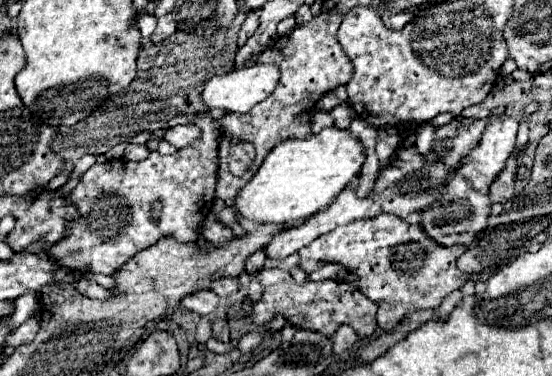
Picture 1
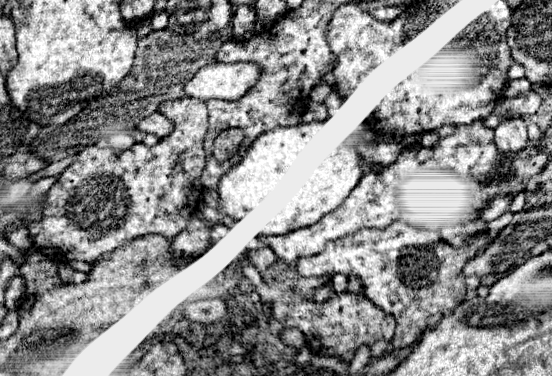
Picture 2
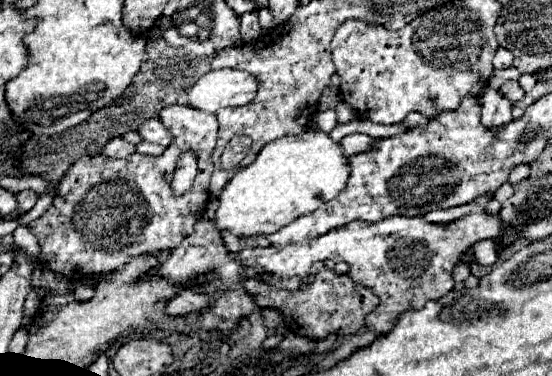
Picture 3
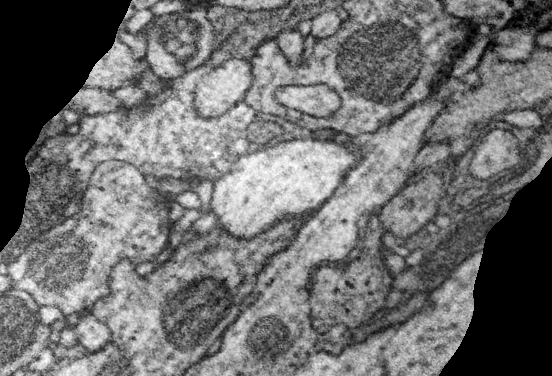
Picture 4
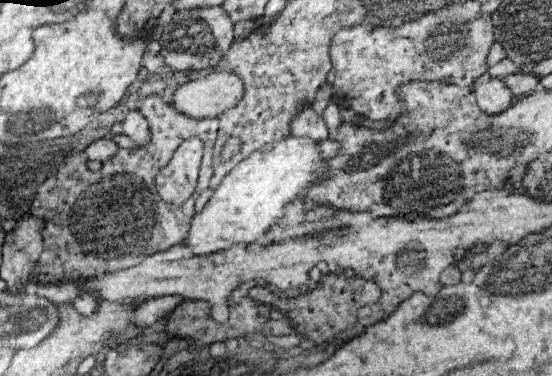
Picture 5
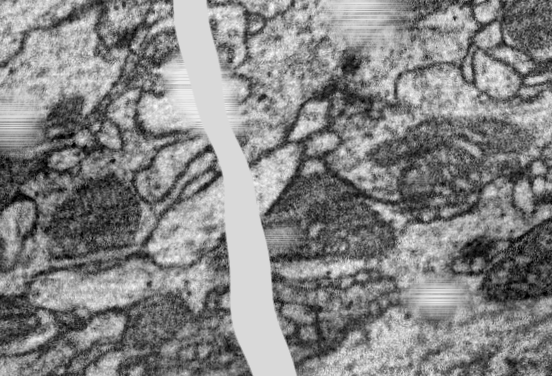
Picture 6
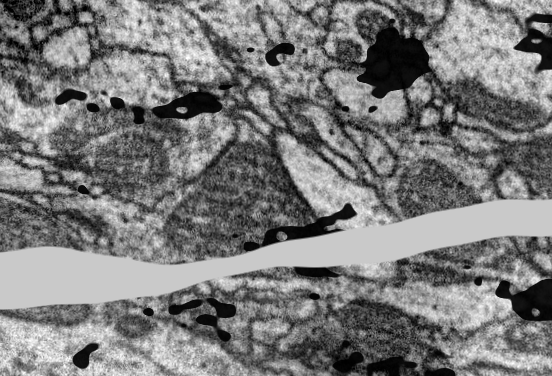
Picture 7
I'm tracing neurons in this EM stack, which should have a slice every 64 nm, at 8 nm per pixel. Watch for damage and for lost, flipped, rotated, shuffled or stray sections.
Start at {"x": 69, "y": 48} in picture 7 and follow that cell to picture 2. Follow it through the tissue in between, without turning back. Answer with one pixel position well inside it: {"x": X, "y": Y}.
{"x": 511, "y": 137}

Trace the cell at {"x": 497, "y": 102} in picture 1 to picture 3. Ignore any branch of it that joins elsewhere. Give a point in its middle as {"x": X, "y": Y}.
{"x": 511, "y": 90}

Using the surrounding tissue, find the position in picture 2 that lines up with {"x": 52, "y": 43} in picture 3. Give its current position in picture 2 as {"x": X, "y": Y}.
{"x": 47, "y": 38}

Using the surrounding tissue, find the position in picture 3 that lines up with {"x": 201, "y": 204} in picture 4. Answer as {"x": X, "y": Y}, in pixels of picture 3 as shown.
{"x": 327, "y": 132}

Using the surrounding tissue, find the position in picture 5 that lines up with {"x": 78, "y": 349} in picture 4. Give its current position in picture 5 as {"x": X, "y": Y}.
{"x": 514, "y": 99}

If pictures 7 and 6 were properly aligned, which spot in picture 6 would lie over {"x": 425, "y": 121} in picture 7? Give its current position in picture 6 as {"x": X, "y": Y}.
{"x": 107, "y": 142}

